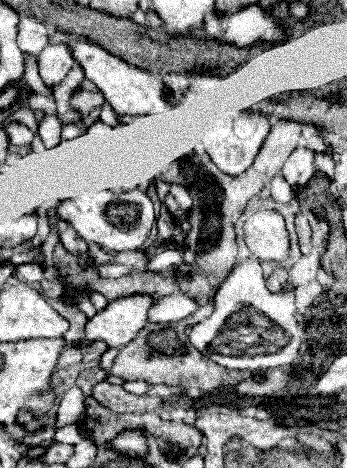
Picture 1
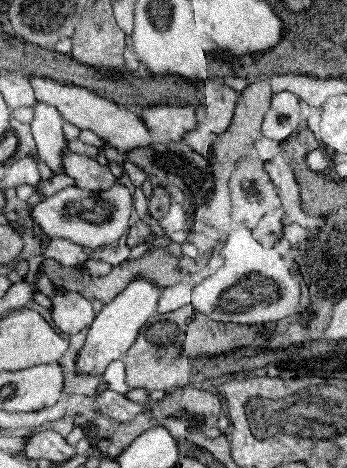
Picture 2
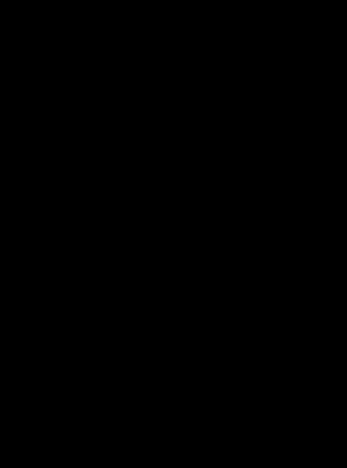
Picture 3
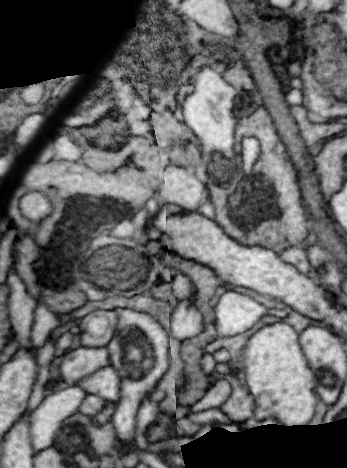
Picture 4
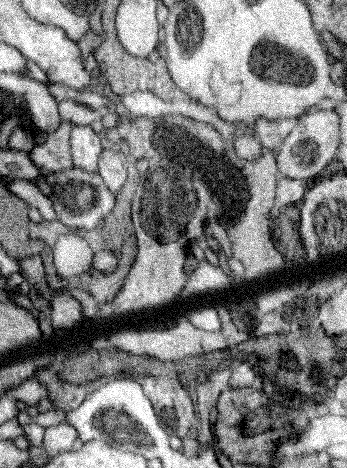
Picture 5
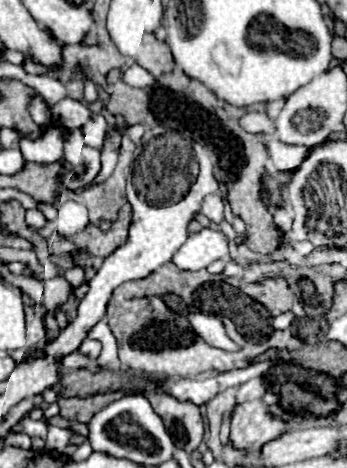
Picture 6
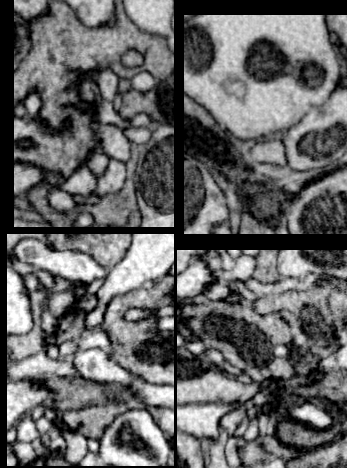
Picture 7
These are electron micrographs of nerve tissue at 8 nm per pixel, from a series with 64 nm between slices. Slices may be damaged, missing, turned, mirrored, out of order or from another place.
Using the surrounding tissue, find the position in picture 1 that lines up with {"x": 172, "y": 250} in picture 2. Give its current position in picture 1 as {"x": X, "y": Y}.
{"x": 183, "y": 259}

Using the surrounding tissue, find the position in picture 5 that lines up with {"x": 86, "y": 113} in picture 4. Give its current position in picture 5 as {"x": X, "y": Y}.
{"x": 319, "y": 226}

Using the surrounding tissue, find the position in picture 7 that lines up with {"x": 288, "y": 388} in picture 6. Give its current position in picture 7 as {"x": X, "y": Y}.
{"x": 288, "y": 415}

